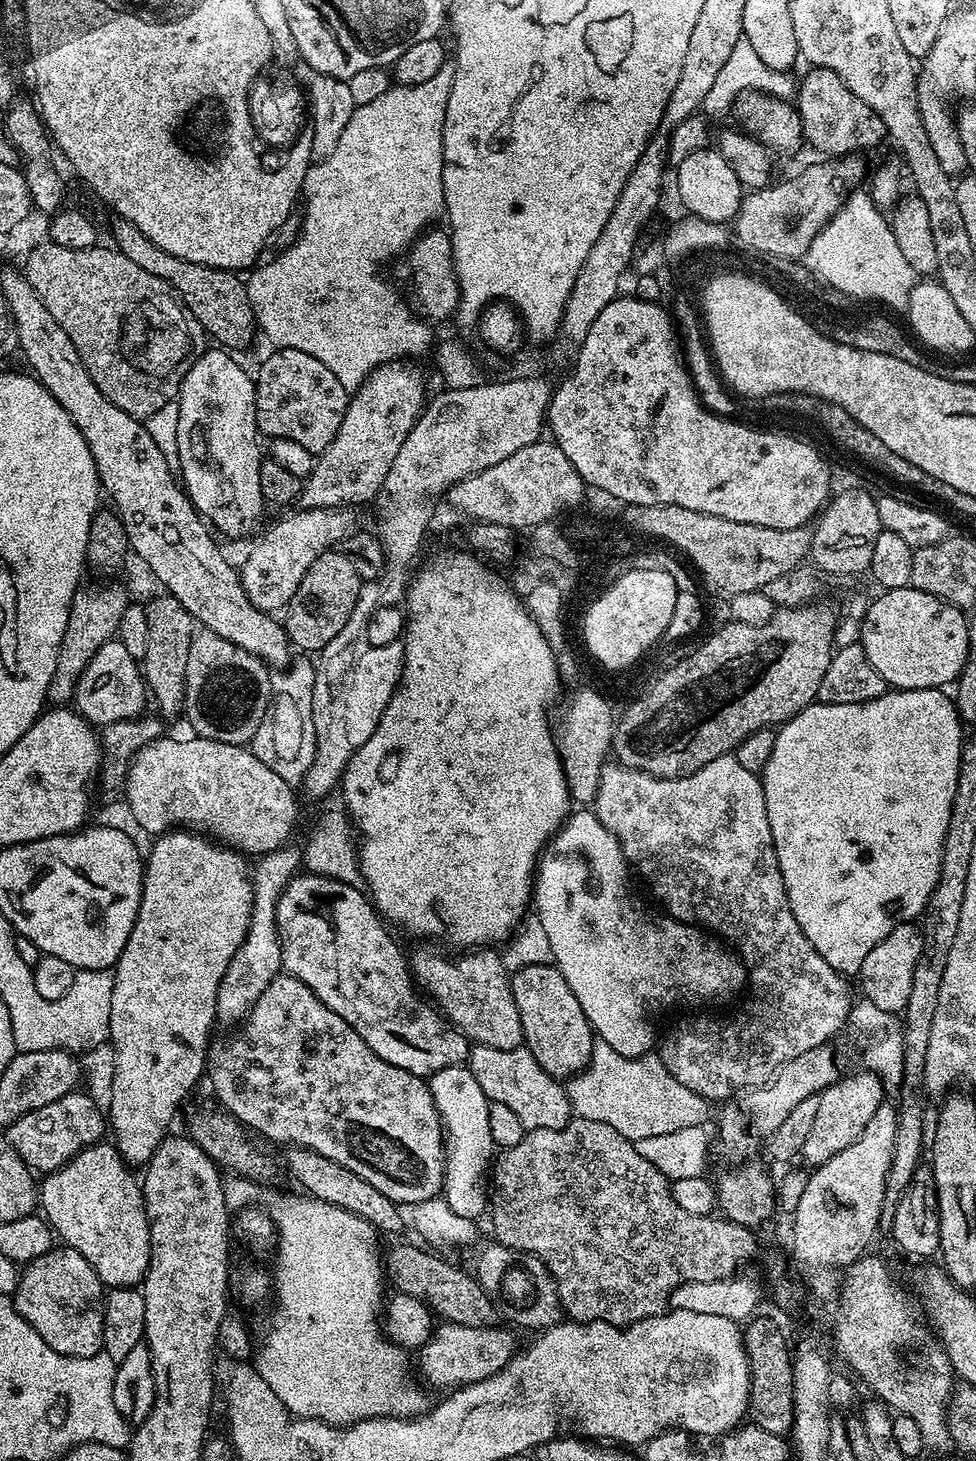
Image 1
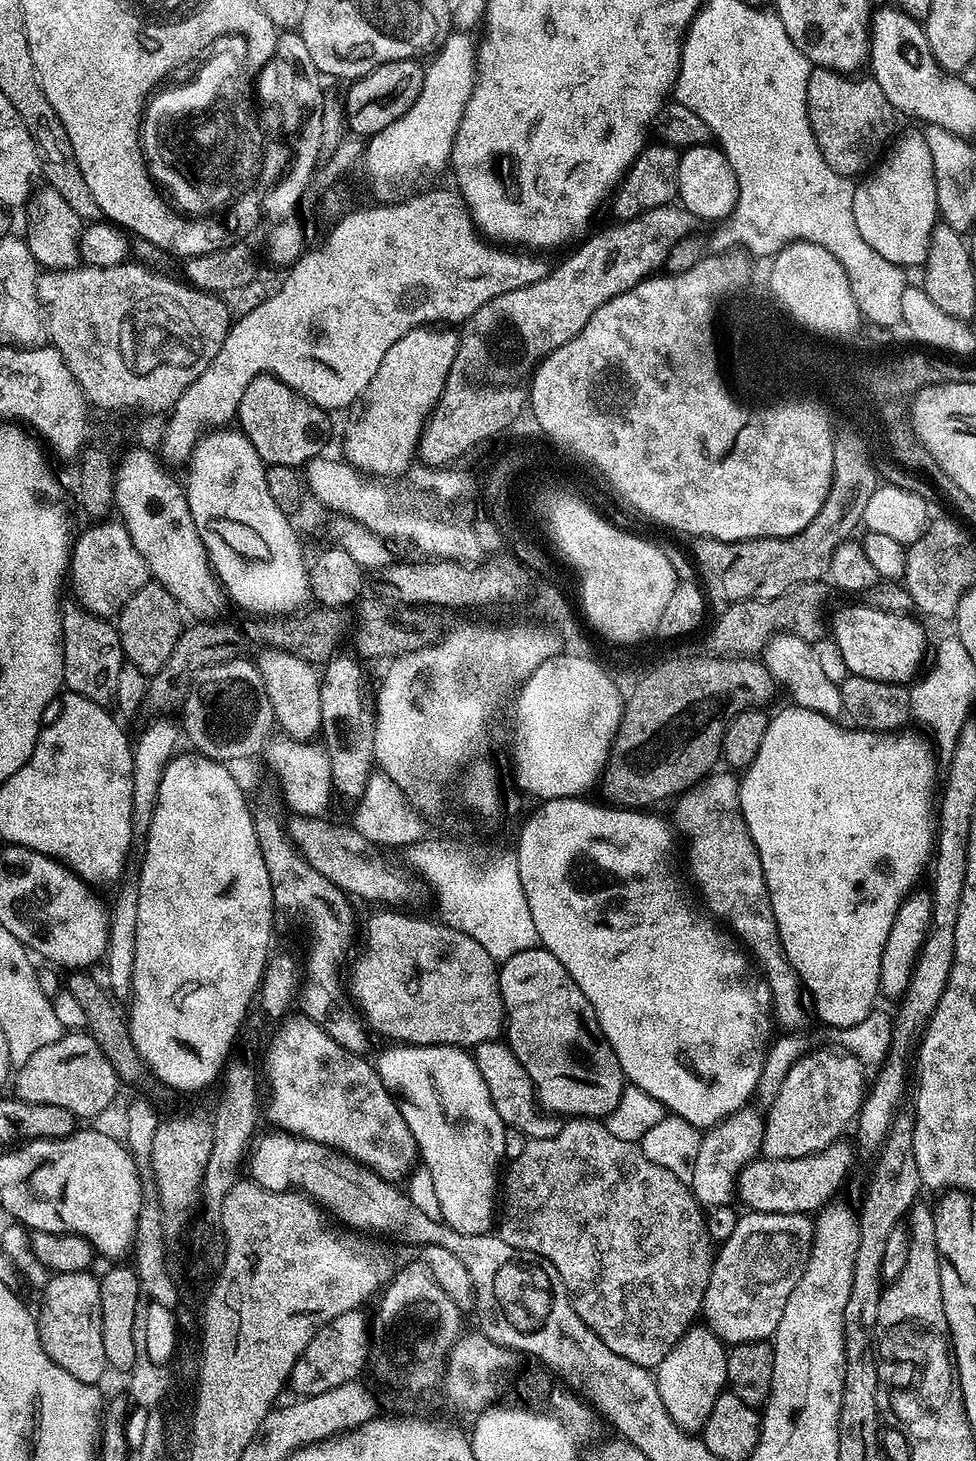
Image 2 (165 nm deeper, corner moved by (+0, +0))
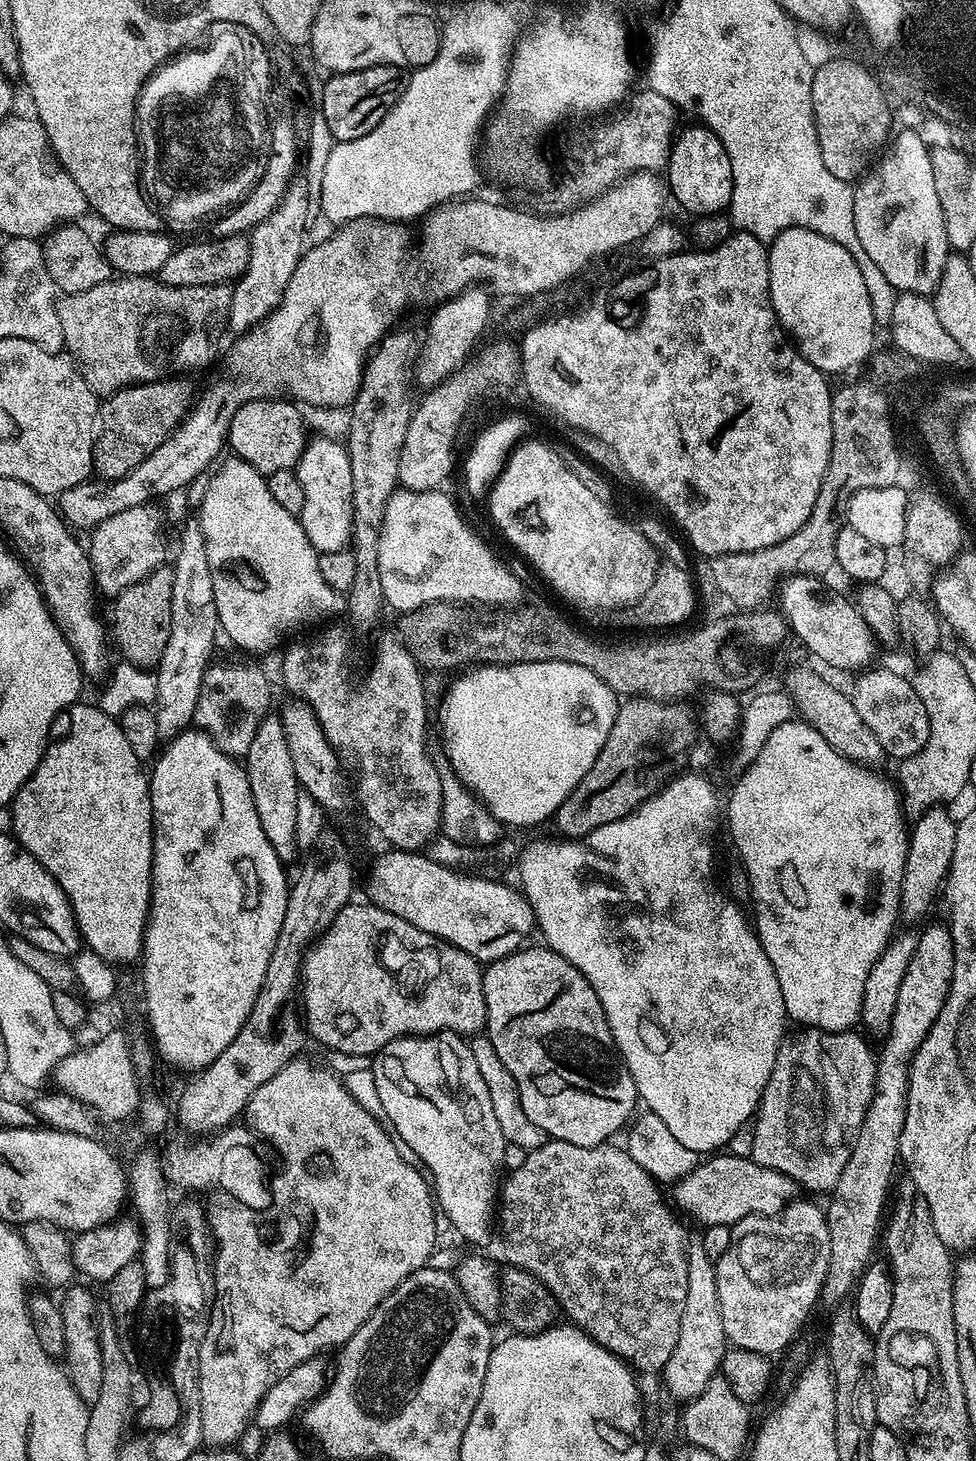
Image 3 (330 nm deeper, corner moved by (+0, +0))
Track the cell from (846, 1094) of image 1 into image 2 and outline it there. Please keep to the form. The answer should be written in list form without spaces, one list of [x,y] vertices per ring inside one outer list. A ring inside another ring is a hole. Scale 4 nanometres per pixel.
[[[843,1142],[826,1146],[815,1152],[793,1160],[751,1160],[740,1172],[738,1181],[739,1199],[748,1203],[753,1212],[781,1212],[782,1214],[816,1214],[840,1188],[840,1183],[852,1168],[852,1148]]]

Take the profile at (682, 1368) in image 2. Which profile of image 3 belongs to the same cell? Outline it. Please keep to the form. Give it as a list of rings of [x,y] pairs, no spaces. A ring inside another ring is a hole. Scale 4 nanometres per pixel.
[[[696,1232],[687,1239],[687,1290],[685,1309],[682,1310],[681,1329],[674,1353],[662,1373],[668,1394],[677,1401],[687,1402],[697,1397],[719,1373],[721,1360],[728,1349],[723,1329],[722,1308],[719,1305],[715,1261],[706,1254],[703,1235]]]

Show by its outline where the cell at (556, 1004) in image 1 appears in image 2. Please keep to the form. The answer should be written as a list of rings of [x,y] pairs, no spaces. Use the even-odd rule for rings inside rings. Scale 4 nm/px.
[[[543,946],[527,948],[499,965],[500,993],[506,1017],[506,1043],[522,1062],[536,1086],[536,1095],[543,1107],[568,1118],[604,1118],[618,1104],[626,1087],[624,1073],[614,1050],[604,1040],[596,1015],[582,990],[570,978],[566,966]],[[508,1036],[508,1037],[507,1037]],[[592,1036],[600,1044],[592,1048]],[[592,1048],[592,1052],[591,1052]],[[596,1055],[596,1056],[595,1056]],[[597,1060],[597,1061],[596,1061]],[[560,1112],[565,1112],[560,1113]]]

